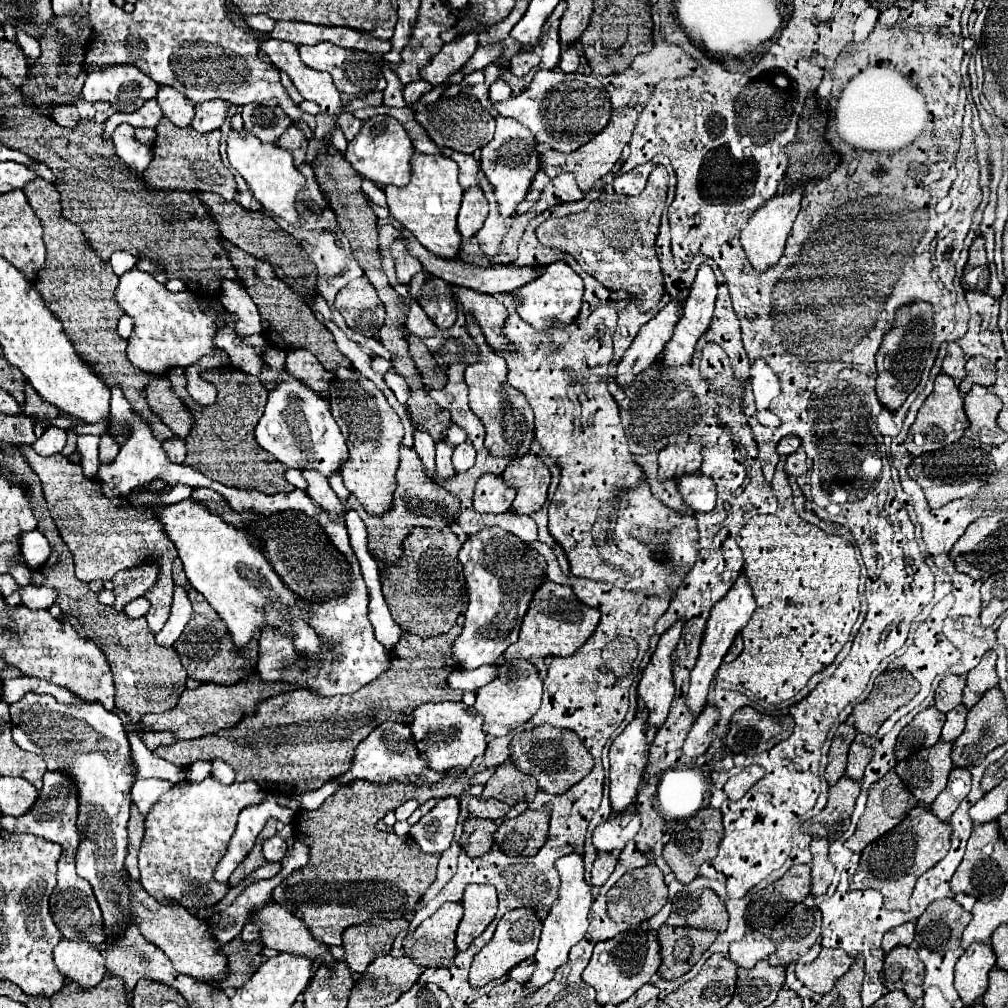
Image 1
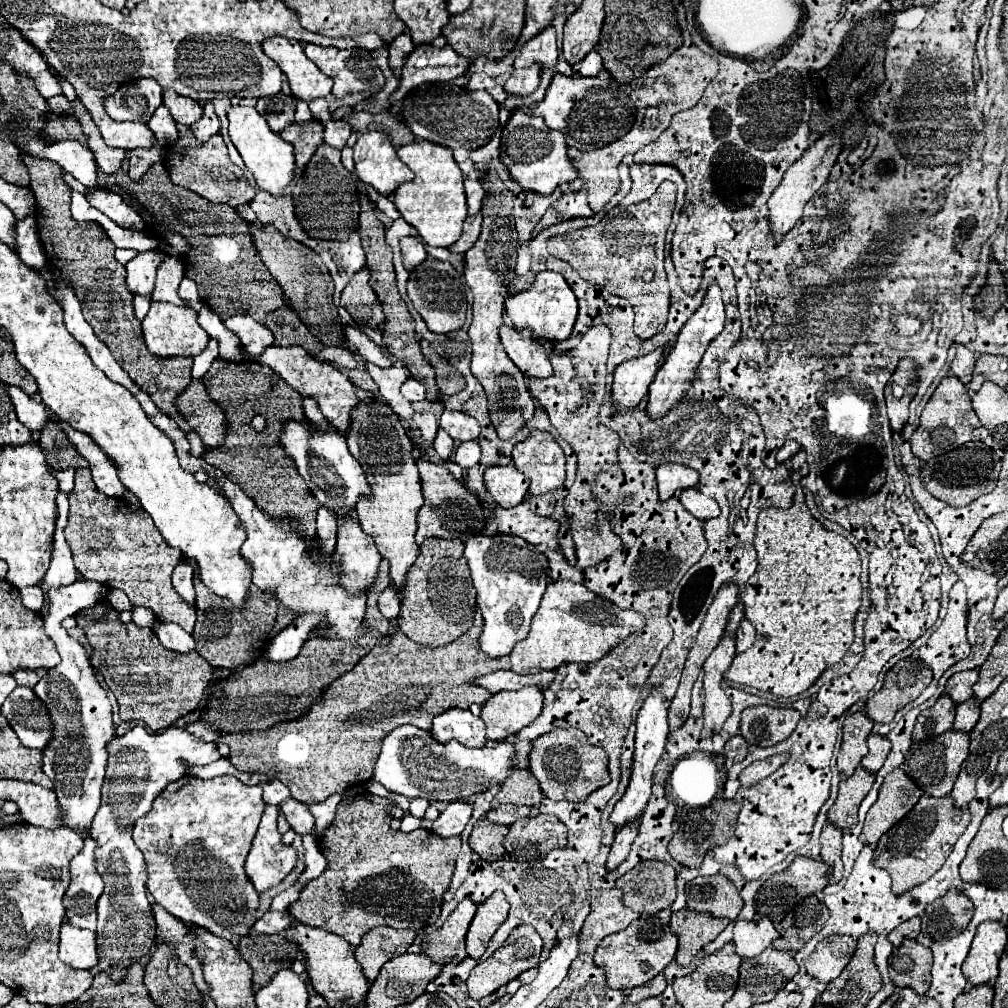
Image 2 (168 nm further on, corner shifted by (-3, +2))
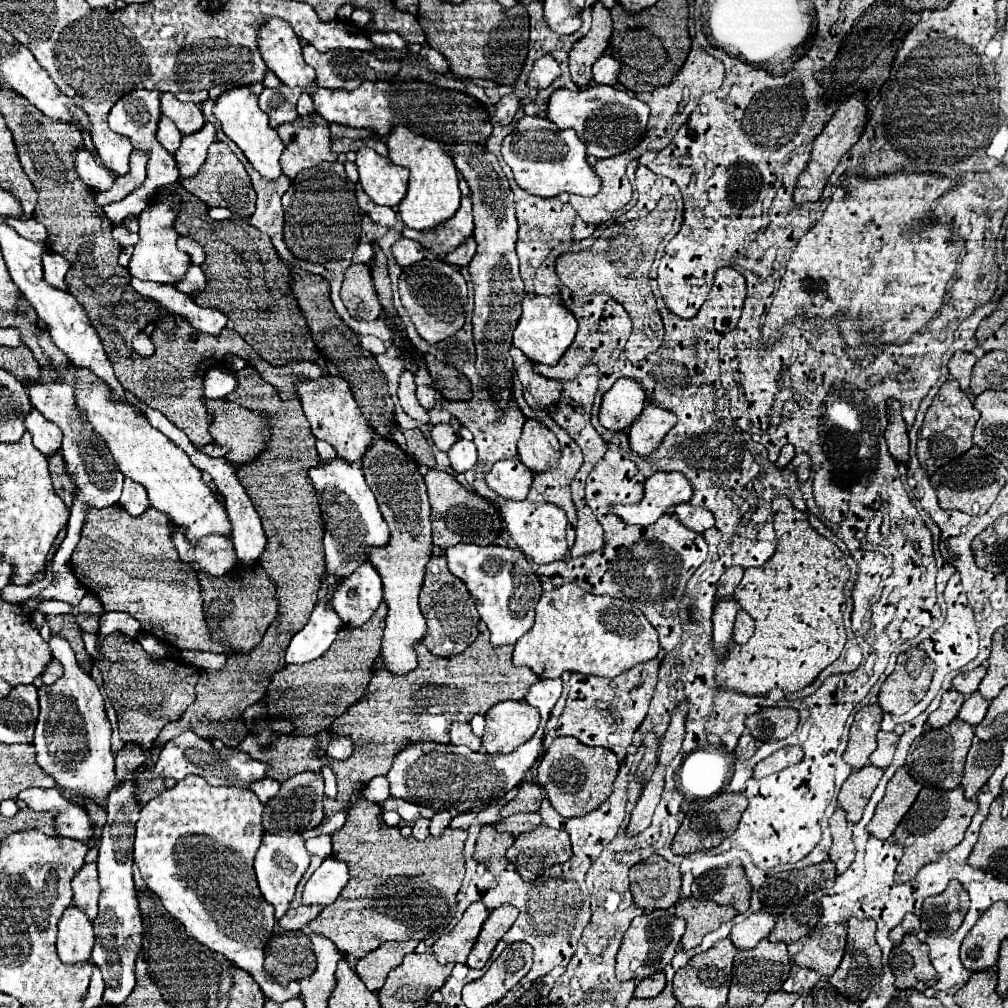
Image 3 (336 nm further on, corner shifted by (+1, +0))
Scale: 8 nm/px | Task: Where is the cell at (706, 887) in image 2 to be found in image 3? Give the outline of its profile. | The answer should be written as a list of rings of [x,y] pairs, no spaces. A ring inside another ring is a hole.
[[[736,862],[726,868],[716,868],[696,878],[692,884],[692,898],[712,900],[720,906],[732,906],[736,912],[746,912],[750,906],[750,884],[744,868]]]

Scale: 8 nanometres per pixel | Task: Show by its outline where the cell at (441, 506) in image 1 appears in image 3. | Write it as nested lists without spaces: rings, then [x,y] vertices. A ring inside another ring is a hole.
[[[430,468],[428,474],[424,476],[426,488],[428,488],[428,498],[432,506],[432,544],[446,550],[458,542],[468,542],[468,544],[478,544],[478,546],[488,546],[494,544],[502,530],[502,520],[496,514],[496,504],[490,500],[468,492],[464,486],[460,486],[454,476],[448,472]]]

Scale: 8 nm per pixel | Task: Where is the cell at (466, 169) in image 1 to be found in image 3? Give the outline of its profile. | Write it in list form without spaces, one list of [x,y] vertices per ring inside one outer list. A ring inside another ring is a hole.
[[[460,178],[460,190],[462,190],[462,204],[460,210],[450,218],[448,222],[432,228],[432,230],[410,230],[404,228],[402,236],[412,238],[420,242],[426,250],[432,250],[438,256],[444,256],[452,252],[456,246],[460,246],[474,230],[472,224],[472,200],[470,200],[470,190],[464,178]]]

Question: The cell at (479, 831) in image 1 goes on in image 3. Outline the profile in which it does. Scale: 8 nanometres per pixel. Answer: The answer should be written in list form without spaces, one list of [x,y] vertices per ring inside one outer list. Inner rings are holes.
[[[484,824],[474,846],[474,860],[484,864],[494,876],[498,876],[508,864],[506,850],[512,846],[512,842],[512,834],[500,834],[490,824]]]

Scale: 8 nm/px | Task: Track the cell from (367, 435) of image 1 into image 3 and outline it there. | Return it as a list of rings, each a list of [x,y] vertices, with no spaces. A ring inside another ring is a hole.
[[[376,436],[366,456],[362,456],[360,470],[374,492],[382,510],[384,522],[390,526],[390,542],[382,548],[370,550],[370,562],[384,582],[384,600],[388,604],[388,618],[382,640],[382,662],[390,672],[406,674],[416,668],[414,644],[426,634],[426,620],[418,608],[418,592],[424,580],[426,562],[432,554],[430,504],[426,484],[418,472],[418,464],[392,440]]]

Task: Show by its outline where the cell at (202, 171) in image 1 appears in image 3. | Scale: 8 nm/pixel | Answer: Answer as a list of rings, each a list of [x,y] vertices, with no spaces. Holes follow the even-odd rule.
[[[212,142],[208,148],[206,162],[202,164],[202,170],[194,178],[186,178],[180,182],[190,194],[198,196],[206,206],[224,206],[230,208],[234,214],[250,216],[254,212],[256,204],[256,192],[250,184],[250,176],[246,174],[242,162],[234,156],[234,152],[224,142]]]

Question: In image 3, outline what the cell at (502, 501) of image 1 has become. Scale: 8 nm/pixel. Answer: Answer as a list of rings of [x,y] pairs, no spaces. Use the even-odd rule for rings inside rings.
[[[510,458],[492,466],[486,484],[504,500],[526,500],[532,478],[532,472],[518,458]]]

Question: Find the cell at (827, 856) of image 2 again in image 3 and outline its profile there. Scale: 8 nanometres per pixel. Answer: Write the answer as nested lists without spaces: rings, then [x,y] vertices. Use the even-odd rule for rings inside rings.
[[[838,808],[830,818],[830,834],[832,834],[832,848],[830,860],[836,864],[836,874],[844,874],[854,860],[854,844],[852,844],[852,830],[846,822],[846,814]]]

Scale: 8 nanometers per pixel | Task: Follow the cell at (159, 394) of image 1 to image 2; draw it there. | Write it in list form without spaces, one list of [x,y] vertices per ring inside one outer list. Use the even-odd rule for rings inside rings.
[[[192,380],[190,386],[176,400],[178,410],[192,424],[192,430],[202,438],[208,448],[220,448],[226,436],[224,410],[210,400],[200,380]]]

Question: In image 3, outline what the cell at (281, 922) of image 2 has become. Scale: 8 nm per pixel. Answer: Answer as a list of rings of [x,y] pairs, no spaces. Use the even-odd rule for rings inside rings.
[[[300,906],[296,910],[288,910],[278,920],[278,928],[282,928],[282,930],[298,930],[300,926],[314,920],[320,910],[322,910],[322,906]]]

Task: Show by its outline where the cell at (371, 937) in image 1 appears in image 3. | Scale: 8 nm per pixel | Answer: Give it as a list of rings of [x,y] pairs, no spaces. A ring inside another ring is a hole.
[[[406,940],[406,942],[384,942],[382,946],[378,946],[378,950],[372,950],[370,954],[366,954],[366,958],[360,958],[356,962],[356,972],[362,978],[362,982],[366,984],[368,990],[376,992],[382,988],[386,974],[396,968],[402,958],[410,952],[414,952],[418,942],[414,940]]]

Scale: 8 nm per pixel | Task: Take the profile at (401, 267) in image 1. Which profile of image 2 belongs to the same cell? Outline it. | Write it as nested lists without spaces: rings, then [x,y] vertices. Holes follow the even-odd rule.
[[[404,236],[400,240],[400,250],[402,250],[402,260],[404,260],[406,270],[412,270],[414,266],[422,264],[422,260],[426,260],[426,248],[420,238]]]

